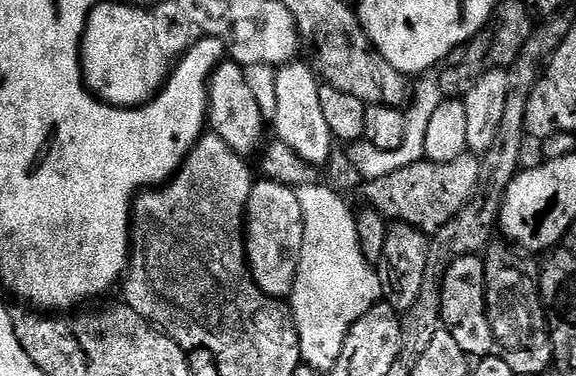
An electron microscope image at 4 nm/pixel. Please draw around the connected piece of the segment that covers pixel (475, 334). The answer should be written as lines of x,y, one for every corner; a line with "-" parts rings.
478,254
462,255
452,261
443,275
442,326
469,357
490,355
496,350
495,334
487,316
487,268

